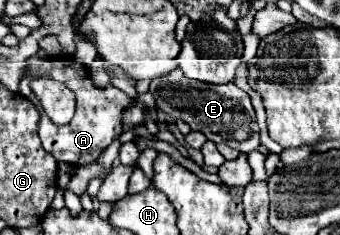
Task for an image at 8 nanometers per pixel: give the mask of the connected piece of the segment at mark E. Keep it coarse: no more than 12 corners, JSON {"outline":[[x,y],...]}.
{"outline":[[153,79],[157,109],[213,143],[261,145],[255,109],[233,81]]}

